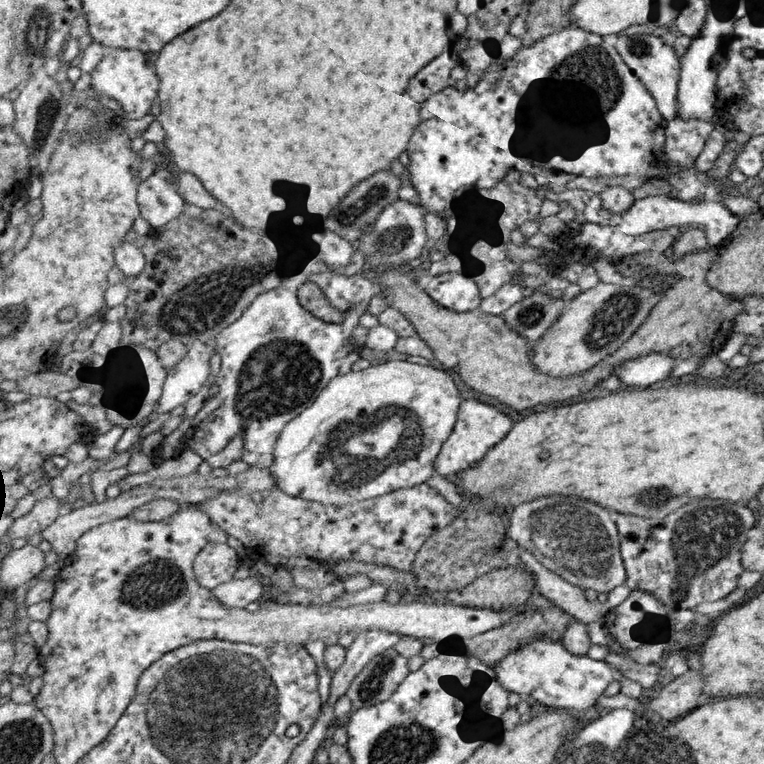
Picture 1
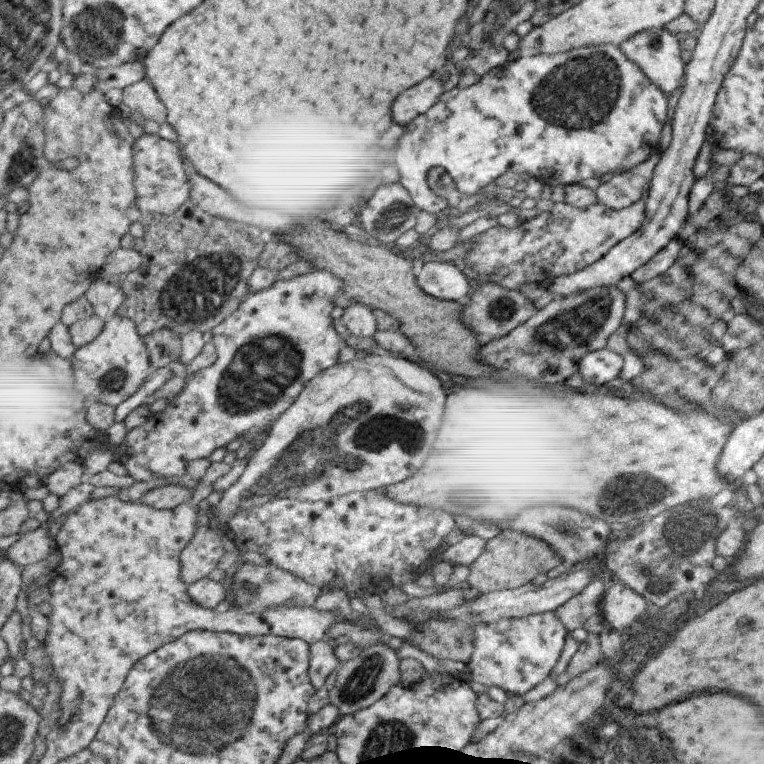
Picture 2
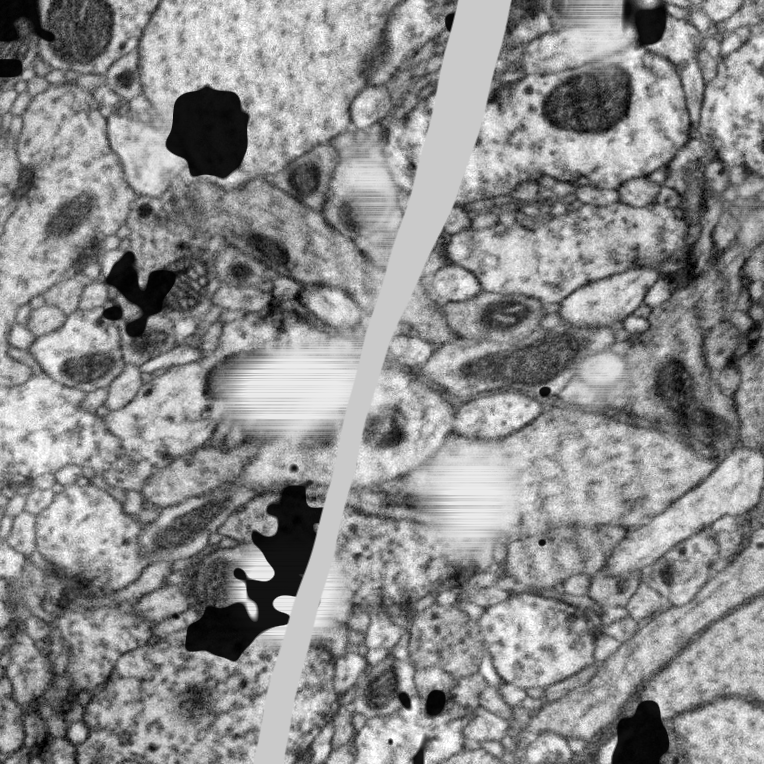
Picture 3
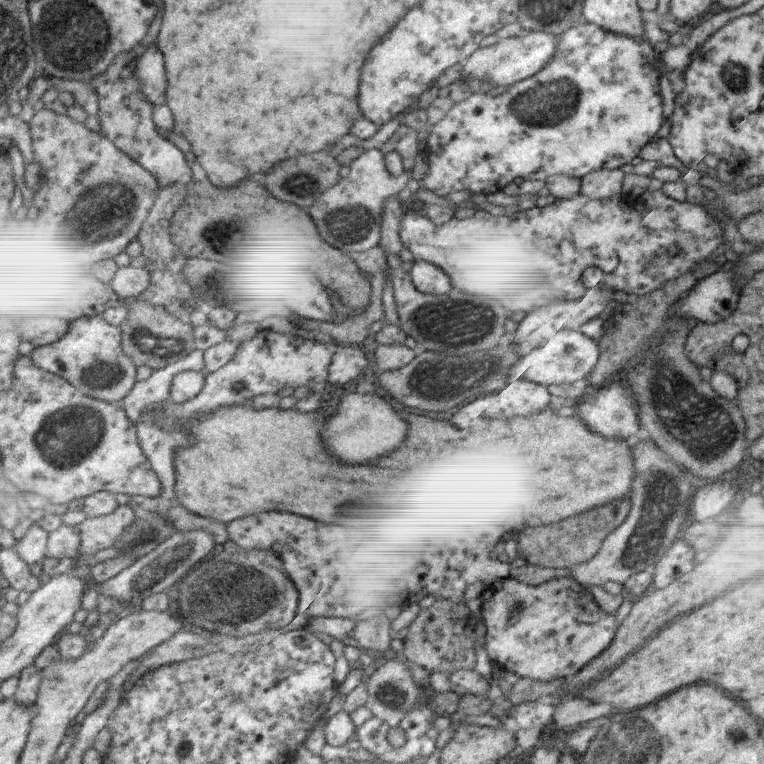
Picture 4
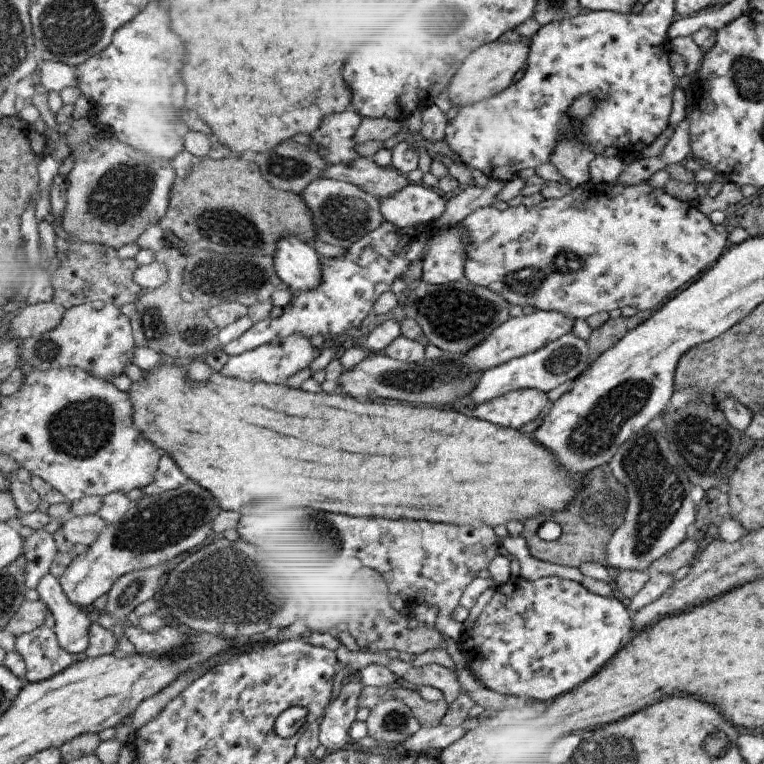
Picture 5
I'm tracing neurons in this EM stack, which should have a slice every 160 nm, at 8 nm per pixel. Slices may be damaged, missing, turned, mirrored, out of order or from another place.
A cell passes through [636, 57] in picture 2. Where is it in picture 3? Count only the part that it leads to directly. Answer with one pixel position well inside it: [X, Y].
[679, 40]

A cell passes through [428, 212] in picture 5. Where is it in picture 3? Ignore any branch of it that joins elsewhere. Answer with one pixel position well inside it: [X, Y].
[552, 261]

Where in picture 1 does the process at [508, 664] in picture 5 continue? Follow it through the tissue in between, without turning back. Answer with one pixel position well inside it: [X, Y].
[546, 670]

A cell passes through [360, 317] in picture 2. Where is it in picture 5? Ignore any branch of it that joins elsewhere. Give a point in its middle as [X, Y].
[299, 264]

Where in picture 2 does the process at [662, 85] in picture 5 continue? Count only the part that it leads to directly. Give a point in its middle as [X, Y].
[571, 117]

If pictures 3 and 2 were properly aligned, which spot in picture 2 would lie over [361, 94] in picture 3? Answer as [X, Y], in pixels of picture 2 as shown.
[386, 101]

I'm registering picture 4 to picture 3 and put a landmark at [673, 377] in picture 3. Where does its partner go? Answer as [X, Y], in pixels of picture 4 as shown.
[661, 364]

